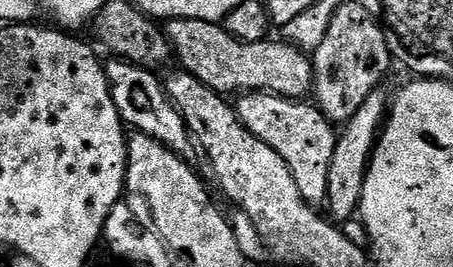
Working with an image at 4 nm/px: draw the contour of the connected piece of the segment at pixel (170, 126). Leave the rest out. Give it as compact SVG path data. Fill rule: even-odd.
M115 56L105 61L104 71L107 74L115 107L118 108L119 116L125 125L137 133L158 140L185 162L195 163L196 154L198 158L198 147L188 130L185 118L181 116L180 110L173 105L172 99L165 92L163 81L158 76L156 78L151 69Z

